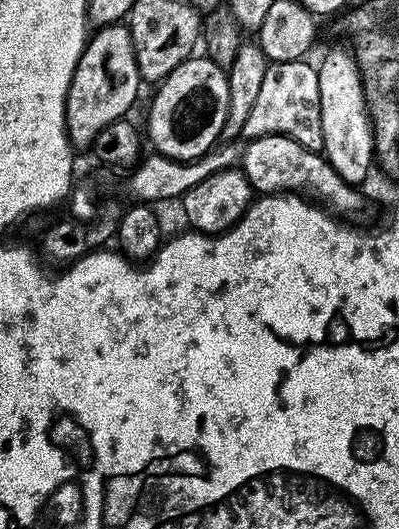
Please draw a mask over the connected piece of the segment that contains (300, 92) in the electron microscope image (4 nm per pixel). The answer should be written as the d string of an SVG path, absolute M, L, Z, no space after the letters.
M303 60L300 62L271 62L267 65L264 72L264 81L260 87L260 93L256 95L256 104L252 104L252 112L248 116L248 120L244 120L244 128L241 132L243 139L249 140L259 138L260 136L268 136L269 134L283 134L292 140L296 140L300 144L304 144L304 148L309 150L322 150L322 141L324 140L324 128L320 124L320 80L318 79L318 71L313 65L309 66L309 61Z

